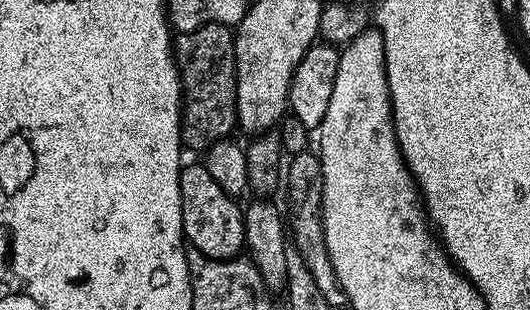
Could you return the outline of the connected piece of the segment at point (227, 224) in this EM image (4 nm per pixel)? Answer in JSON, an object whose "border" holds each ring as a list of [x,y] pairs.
{"border":[[[204,165],[186,166],[181,172],[183,197],[183,229],[188,246],[208,259],[235,259],[245,247],[245,220],[238,200],[227,194],[223,185],[211,177]]]}

